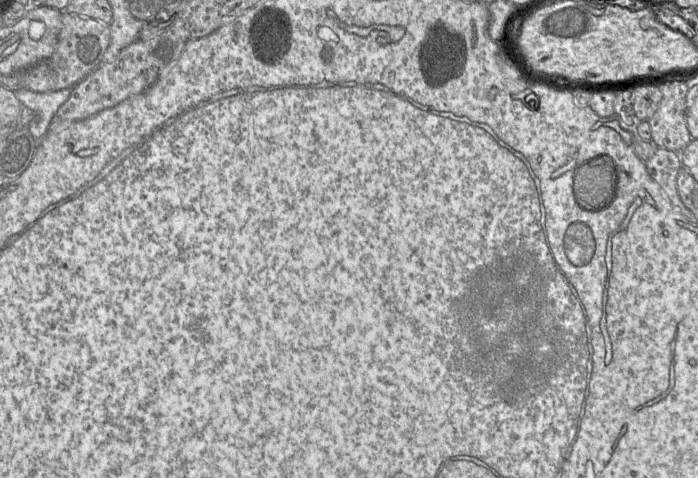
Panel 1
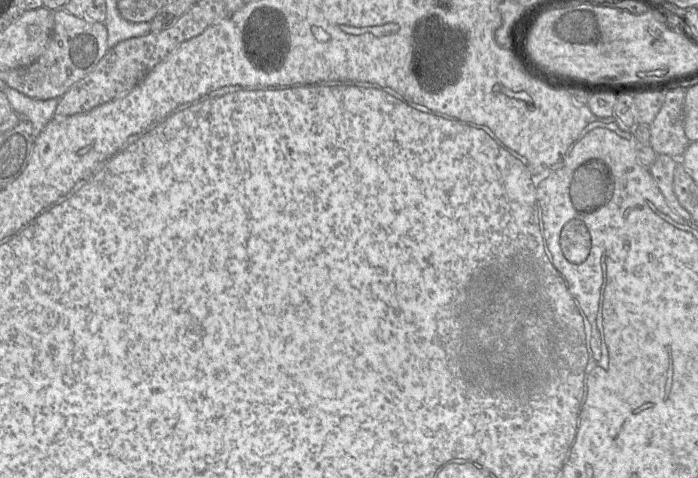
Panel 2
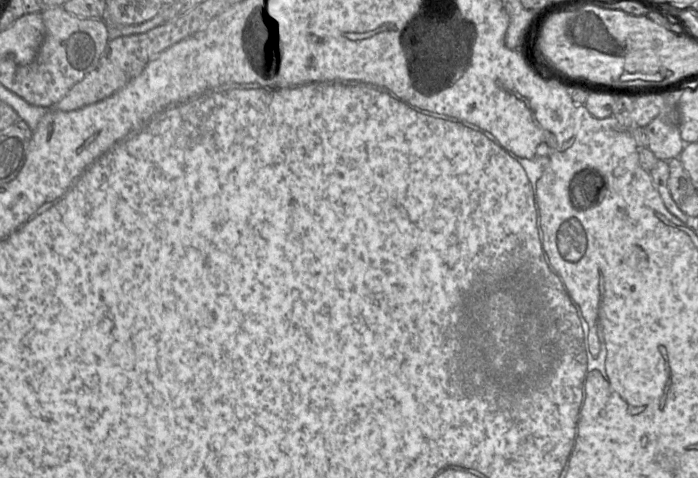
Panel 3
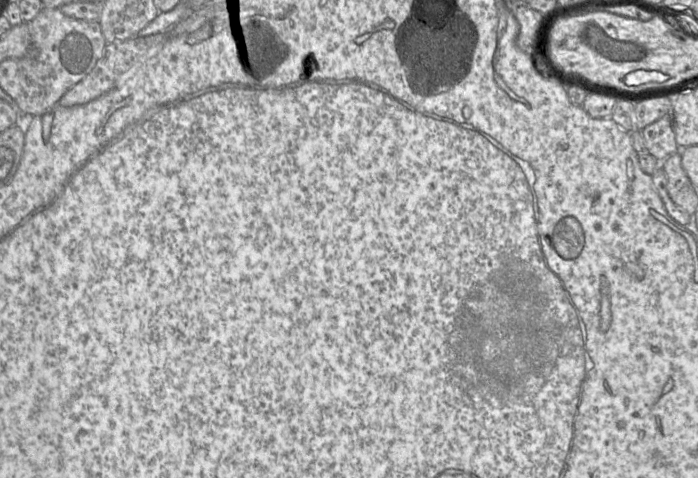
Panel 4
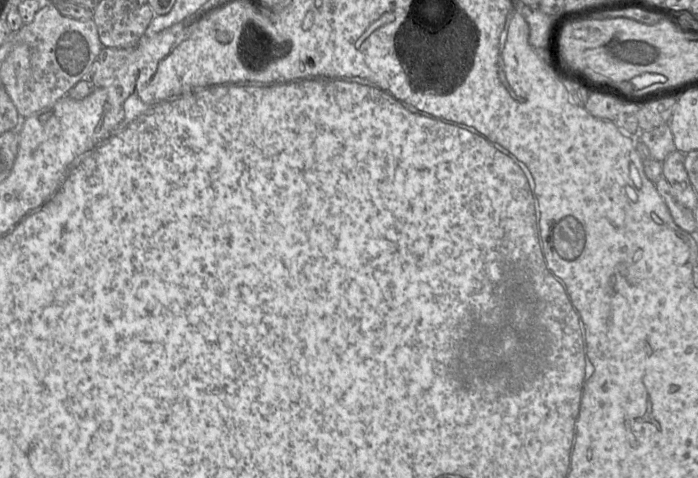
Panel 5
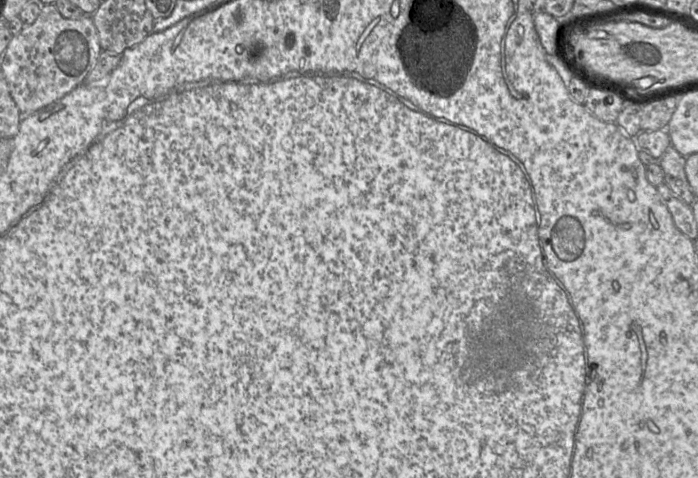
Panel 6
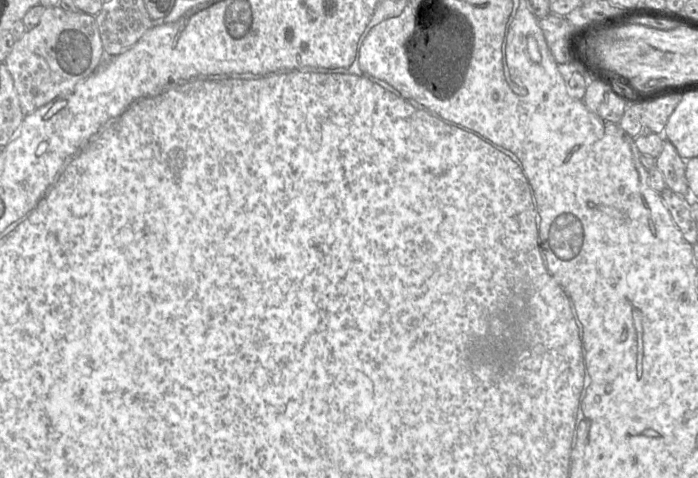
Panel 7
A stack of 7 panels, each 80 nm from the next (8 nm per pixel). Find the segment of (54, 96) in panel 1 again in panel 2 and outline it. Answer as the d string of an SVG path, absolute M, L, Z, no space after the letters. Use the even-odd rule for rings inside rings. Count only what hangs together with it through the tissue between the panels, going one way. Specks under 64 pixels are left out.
M9 86L1 90L6 94L12 110L18 115L25 115L32 122L35 141L36 136L54 117L59 98L34 99Z

